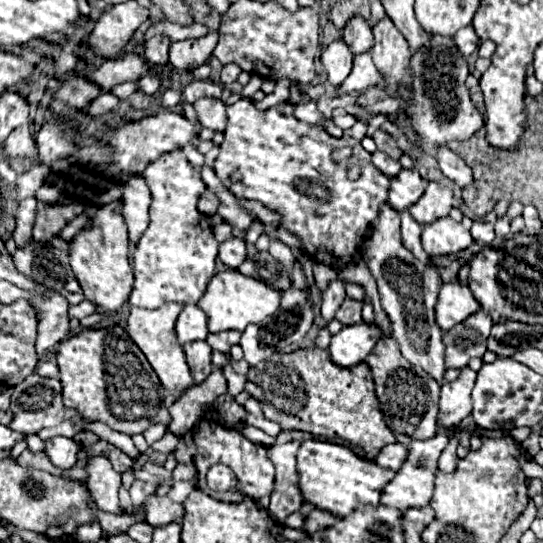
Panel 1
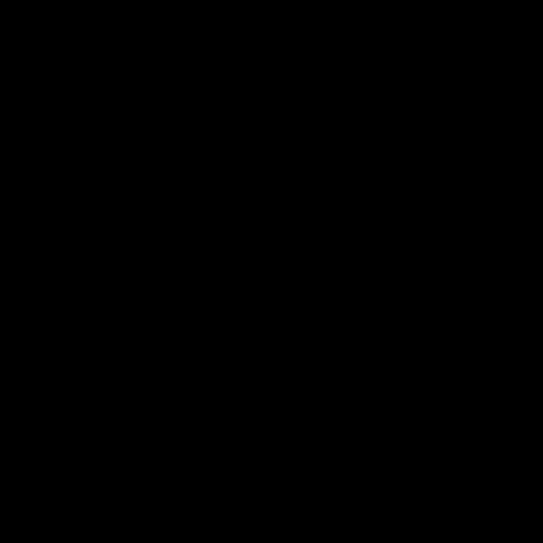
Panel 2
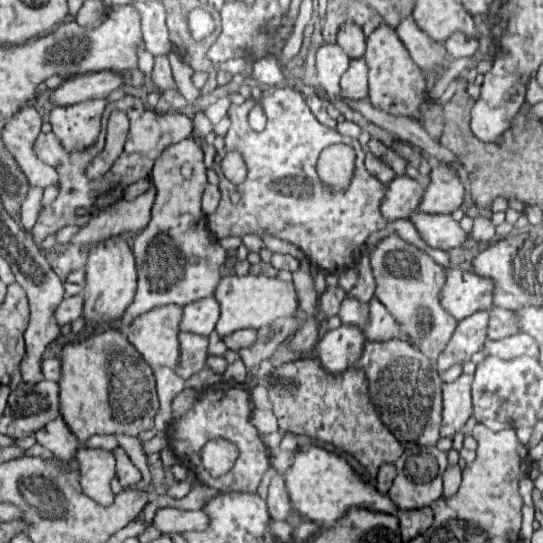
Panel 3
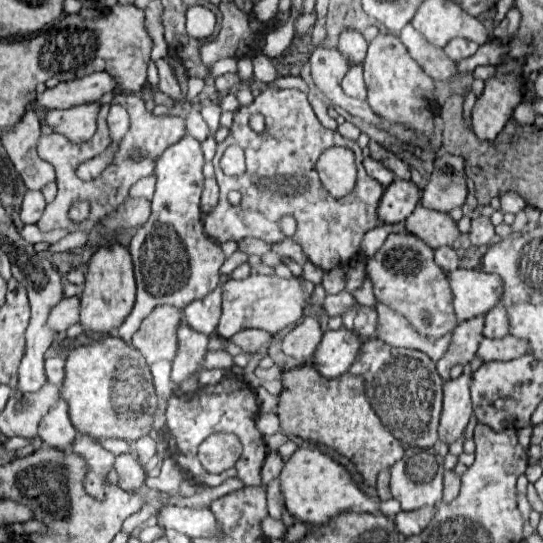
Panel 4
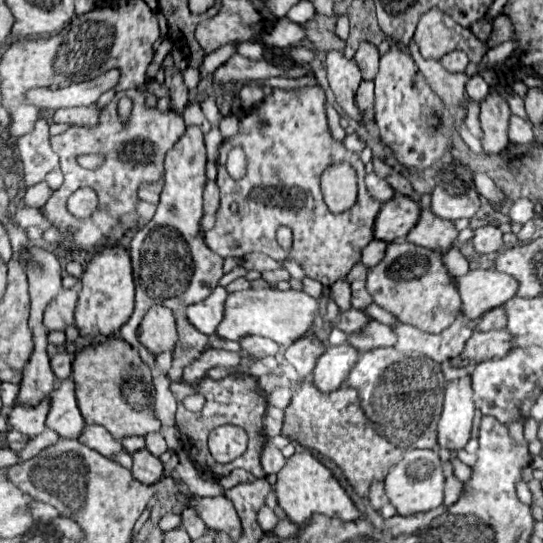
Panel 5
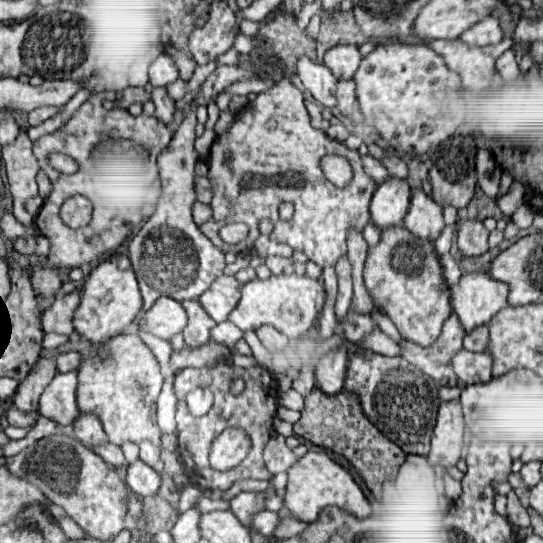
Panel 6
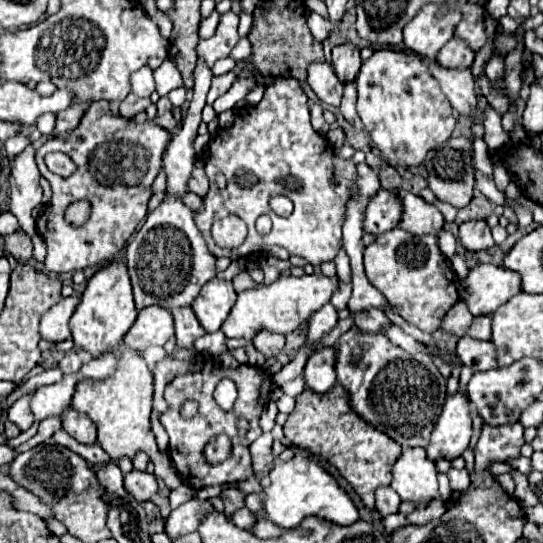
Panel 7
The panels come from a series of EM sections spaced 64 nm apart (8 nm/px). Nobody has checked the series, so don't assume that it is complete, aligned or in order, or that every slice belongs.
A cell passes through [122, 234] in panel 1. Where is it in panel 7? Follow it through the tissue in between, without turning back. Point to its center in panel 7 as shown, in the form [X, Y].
[107, 311]

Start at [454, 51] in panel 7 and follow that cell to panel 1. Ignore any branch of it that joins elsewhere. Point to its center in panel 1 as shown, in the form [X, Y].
[466, 39]

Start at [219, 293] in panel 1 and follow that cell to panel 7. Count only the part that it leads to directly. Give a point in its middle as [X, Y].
[282, 308]

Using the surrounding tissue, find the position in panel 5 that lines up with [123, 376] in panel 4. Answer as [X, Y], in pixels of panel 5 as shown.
[126, 372]

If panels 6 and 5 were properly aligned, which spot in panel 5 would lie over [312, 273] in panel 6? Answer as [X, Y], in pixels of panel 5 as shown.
[310, 287]

